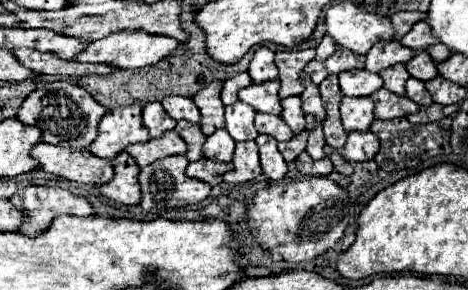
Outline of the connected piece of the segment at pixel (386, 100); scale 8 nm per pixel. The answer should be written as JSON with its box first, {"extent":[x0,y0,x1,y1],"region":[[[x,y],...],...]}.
{"extent":[372,88,418,120],"region":[[[380,88],[372,94],[372,100],[376,104],[374,108],[374,116],[380,120],[392,120],[392,118],[402,118],[408,114],[418,112],[418,106],[408,100],[406,96],[396,96],[392,92],[388,92],[386,88]]]}

